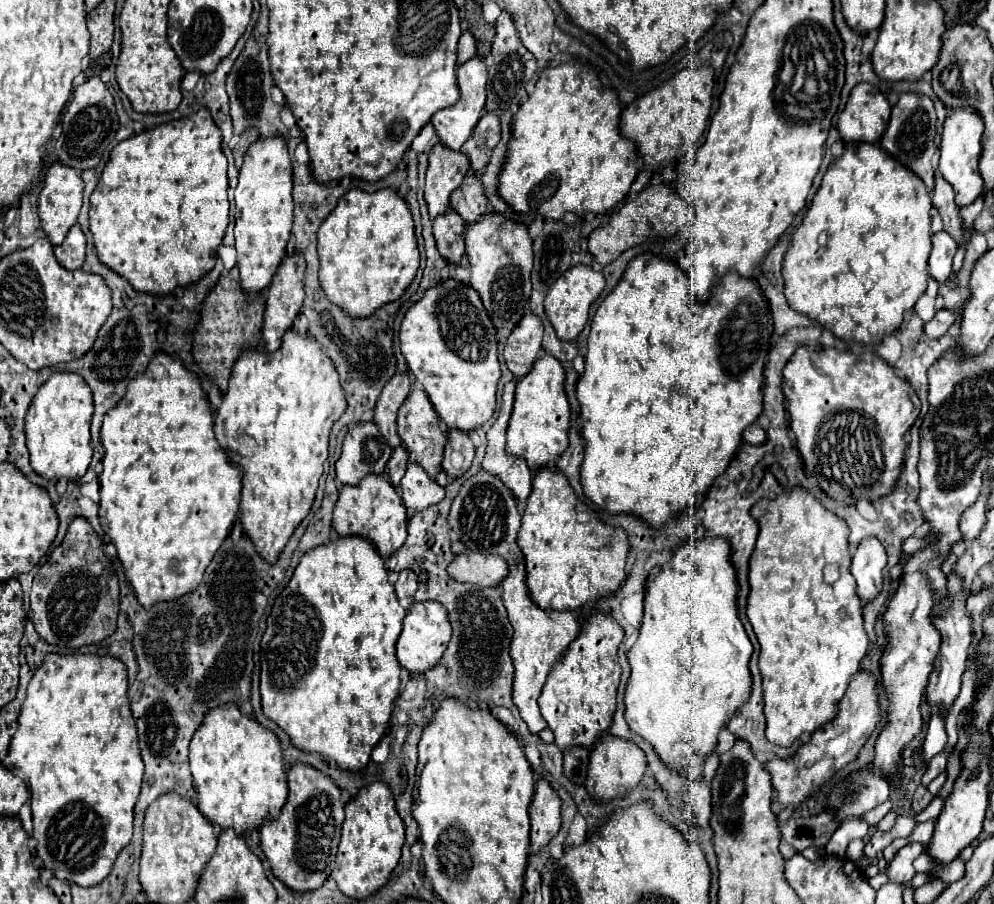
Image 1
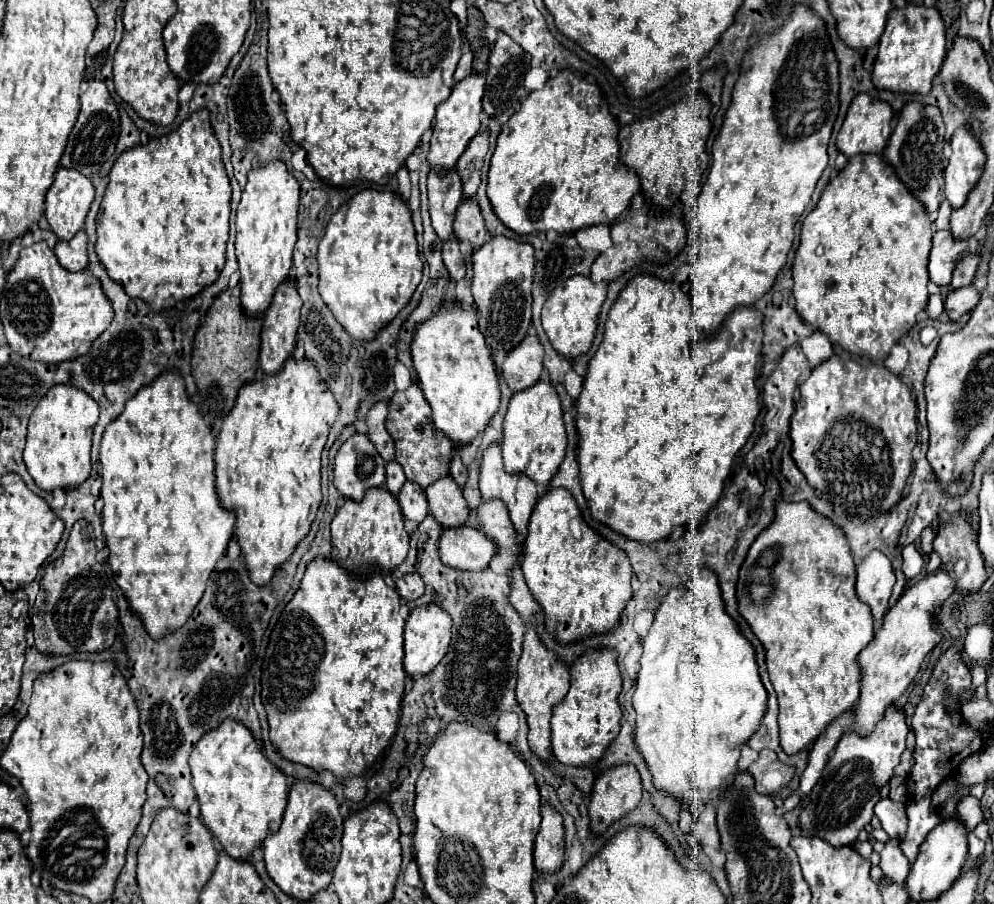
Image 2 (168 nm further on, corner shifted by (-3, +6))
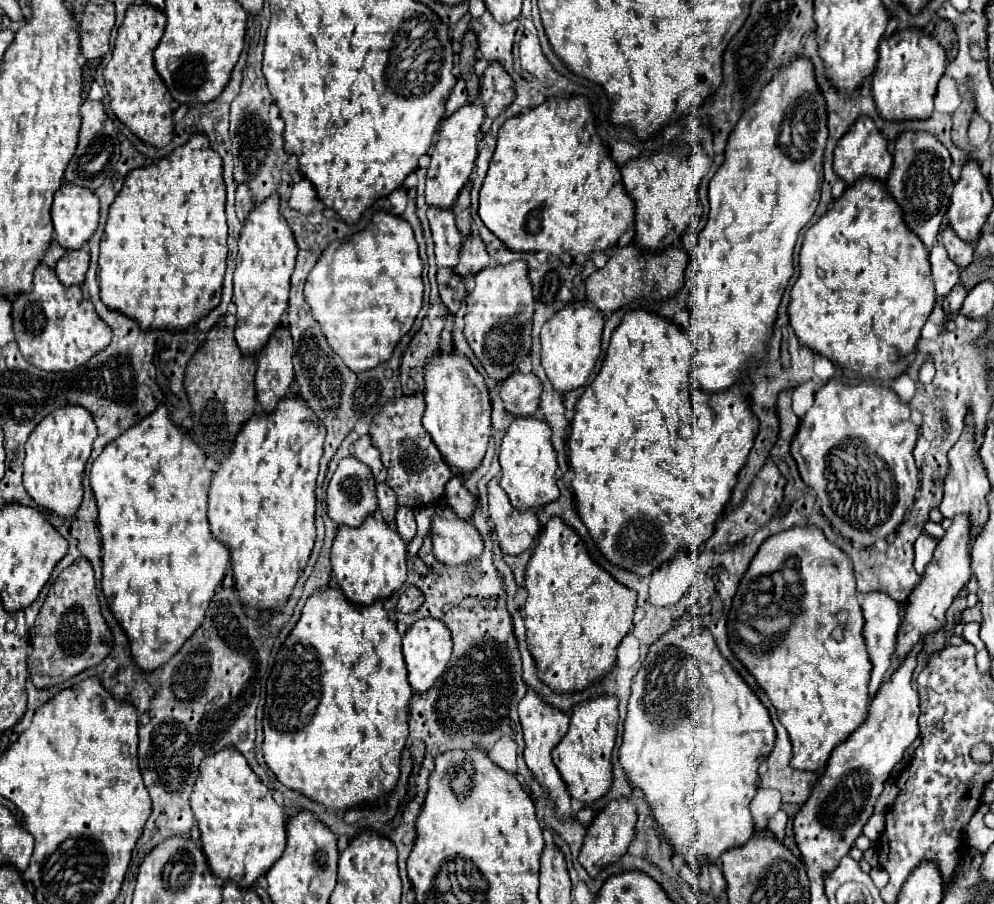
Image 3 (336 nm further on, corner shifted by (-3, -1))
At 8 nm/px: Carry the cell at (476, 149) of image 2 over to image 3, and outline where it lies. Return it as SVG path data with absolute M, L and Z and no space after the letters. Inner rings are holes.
M467 185L467 187L459 193L459 199L457 199L455 207L453 207L453 215L455 215L455 221L457 221L457 229L459 229L459 233L463 235L463 239L473 233L471 213L469 213L469 189L471 189L471 185Z

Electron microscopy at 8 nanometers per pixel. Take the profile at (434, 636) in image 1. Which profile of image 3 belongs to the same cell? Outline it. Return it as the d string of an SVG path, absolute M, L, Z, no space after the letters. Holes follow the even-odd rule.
M427 617L427 619L419 619L411 625L411 629L403 637L403 655L405 655L405 663L407 663L407 671L409 671L409 683L411 683L413 691L425 693L433 687L435 679L445 671L445 667L449 663L451 649L453 649L451 633L437 619Z

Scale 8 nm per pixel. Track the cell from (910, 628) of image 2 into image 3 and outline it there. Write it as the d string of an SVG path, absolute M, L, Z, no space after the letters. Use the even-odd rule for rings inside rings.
M957 515L953 519L951 527L945 531L945 535L939 539L935 555L933 555L931 563L927 565L919 587L909 597L907 613L901 621L903 633L897 635L897 651L895 651L897 663L901 663L903 657L919 641L925 643L929 635L933 635L937 629L941 629L941 625L945 623L945 611L949 609L949 605L953 603L957 593L963 589L963 585L971 579L971 549L969 549L971 535L973 535L971 519L967 519L967 515Z

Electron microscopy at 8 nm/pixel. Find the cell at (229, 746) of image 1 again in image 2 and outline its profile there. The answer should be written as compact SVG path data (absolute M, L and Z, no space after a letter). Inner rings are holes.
M223 720L219 728L205 732L205 736L191 752L189 766L193 774L193 788L201 804L203 824L213 832L213 836L217 836L229 856L247 860L255 844L261 844L269 830L277 830L281 824L281 816L289 794L287 776L265 756L263 748L253 740L251 730L243 728L243 724L239 724L237 720Z

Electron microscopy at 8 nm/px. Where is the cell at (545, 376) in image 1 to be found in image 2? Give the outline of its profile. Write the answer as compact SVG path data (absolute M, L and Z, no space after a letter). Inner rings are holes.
M541 378L531 388L513 394L503 422L501 448L507 472L523 472L537 484L547 484L557 472L559 464L565 458L567 434L559 396L555 396L555 388L547 384L547 378Z

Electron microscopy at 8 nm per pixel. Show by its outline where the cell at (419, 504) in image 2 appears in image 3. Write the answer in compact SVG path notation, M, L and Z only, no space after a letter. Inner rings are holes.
M399 507L397 509L397 515L395 515L395 525L397 525L397 533L401 535L401 539L405 543L409 543L415 533L417 533L417 527L415 527L415 517L413 517L413 511L409 507Z

